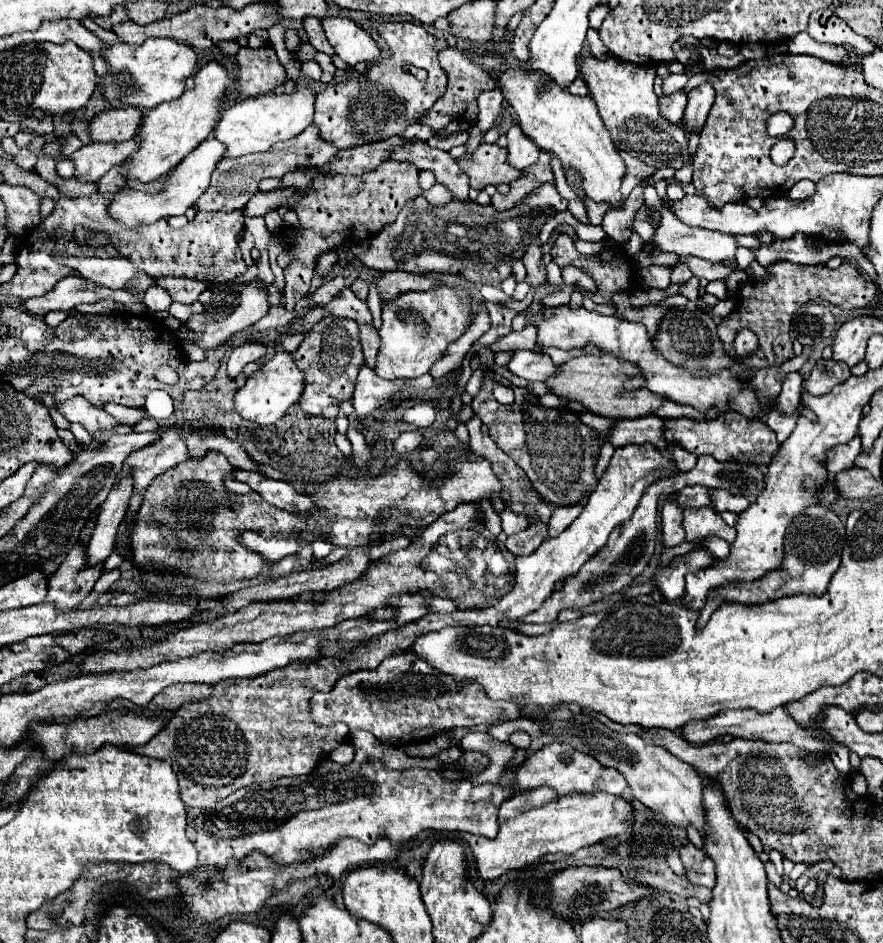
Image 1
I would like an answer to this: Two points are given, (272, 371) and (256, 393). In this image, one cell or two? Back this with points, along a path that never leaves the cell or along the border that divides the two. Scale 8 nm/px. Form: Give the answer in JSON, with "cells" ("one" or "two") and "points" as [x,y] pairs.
{"cells":"one","points":[[269,384]]}

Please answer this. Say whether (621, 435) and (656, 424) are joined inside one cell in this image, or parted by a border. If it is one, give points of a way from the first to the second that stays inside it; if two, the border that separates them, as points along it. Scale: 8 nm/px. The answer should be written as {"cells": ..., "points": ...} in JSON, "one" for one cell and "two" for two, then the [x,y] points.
{"cells":"one","points":[[628,434],[632,427]]}

